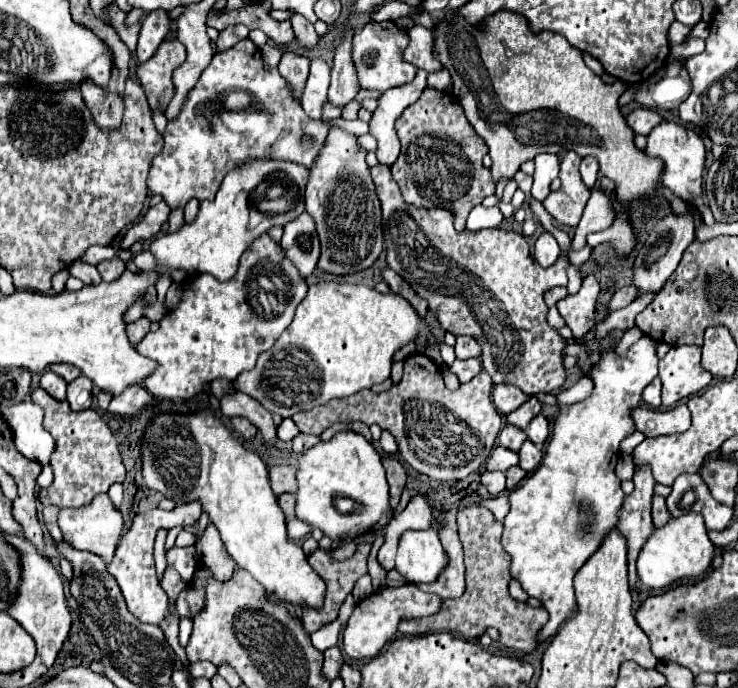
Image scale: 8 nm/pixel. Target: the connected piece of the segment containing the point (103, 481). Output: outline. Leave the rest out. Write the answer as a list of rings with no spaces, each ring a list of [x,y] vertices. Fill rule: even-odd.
[[[37,388],[31,398],[45,410],[43,428],[55,438],[55,452],[51,456],[55,480],[47,490],[39,492],[39,500],[43,504],[55,504],[59,508],[79,508],[83,504],[89,504],[97,494],[107,492],[113,482],[125,480],[125,466],[119,454],[117,440],[107,422],[95,410],[89,408],[83,412],[71,412],[67,400],[59,402],[43,388]]]

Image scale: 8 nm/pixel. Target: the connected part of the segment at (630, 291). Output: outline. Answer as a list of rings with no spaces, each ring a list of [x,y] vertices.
[[[633,286],[619,288],[619,290],[615,290],[615,292],[613,292],[613,296],[611,296],[611,300],[609,300],[607,308],[609,308],[609,310],[619,310],[619,308],[625,308],[627,304],[631,304],[631,302],[635,300],[635,296],[637,296],[637,290],[635,290]]]

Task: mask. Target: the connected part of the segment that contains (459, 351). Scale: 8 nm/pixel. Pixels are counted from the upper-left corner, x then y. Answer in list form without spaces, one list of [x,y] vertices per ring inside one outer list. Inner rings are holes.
[[[457,336],[455,354],[457,354],[459,360],[479,358],[479,356],[481,356],[481,348],[479,348],[479,344],[475,342],[475,338],[471,338],[471,336]]]

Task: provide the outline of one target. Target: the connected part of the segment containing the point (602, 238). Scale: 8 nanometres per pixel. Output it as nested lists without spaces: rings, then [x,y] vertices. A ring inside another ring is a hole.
[[[619,214],[607,230],[590,233],[586,240],[592,248],[601,242],[609,242],[617,250],[617,254],[621,254],[621,256],[629,254],[633,244],[635,244],[635,236],[633,236],[631,224],[627,220],[627,214]]]

